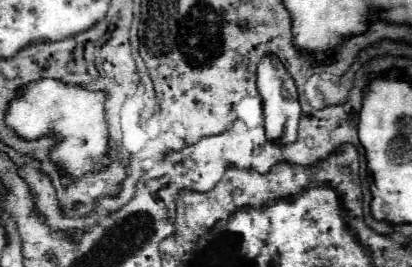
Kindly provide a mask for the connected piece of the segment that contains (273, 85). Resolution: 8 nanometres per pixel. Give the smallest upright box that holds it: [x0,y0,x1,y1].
[256,56,300,144]

